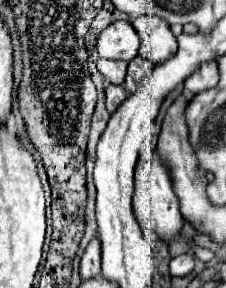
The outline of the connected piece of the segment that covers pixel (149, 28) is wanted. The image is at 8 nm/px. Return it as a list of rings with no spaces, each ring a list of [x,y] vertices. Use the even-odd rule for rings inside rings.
[[[138,17],[132,21],[140,37],[140,55],[152,65],[164,63],[176,51],[176,37],[170,31],[170,25],[160,17]]]

